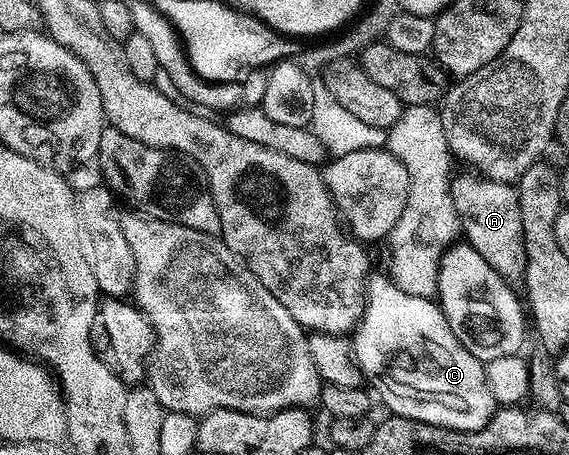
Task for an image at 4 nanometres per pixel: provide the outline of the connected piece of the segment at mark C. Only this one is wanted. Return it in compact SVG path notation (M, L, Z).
M368 274L363 315L359 318L350 344L355 366L359 368L364 380L369 384L370 390L377 396L378 402L380 399L388 407L388 412L391 415L403 415L407 419L416 419L422 423L432 423L438 427L448 427L454 431L476 431L487 424L497 410L493 393L489 393L489 385L485 381L485 365L477 357L473 357L473 353L469 353L469 349L465 349L465 345L461 345L461 341L457 341L457 337L449 329L449 321L445 317L445 313L439 308L438 302L435 299L413 297L413 293L401 293L401 289L397 289L395 282L386 274Z

